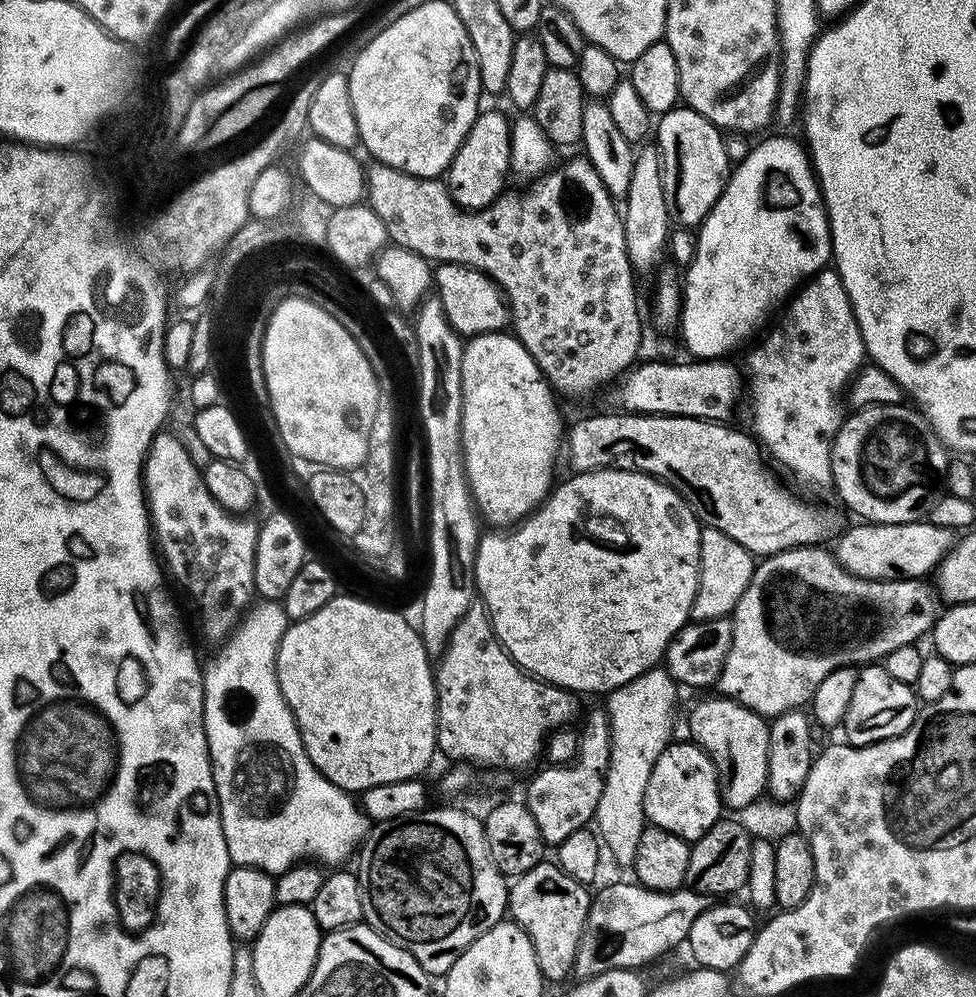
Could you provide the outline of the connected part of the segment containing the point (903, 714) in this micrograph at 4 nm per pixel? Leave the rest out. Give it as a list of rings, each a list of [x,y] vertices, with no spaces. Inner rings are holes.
[[[864,666],[859,669],[857,685],[845,712],[842,730],[847,743],[861,748],[874,742],[892,740],[914,722],[918,711],[916,689],[906,682],[898,682],[883,666]]]

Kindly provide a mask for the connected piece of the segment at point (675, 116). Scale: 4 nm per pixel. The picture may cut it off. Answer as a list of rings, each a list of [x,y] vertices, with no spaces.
[[[687,106],[671,108],[659,120],[660,129],[656,132],[655,143],[661,161],[676,160],[676,193],[671,193],[670,196],[675,219],[677,216],[679,223],[684,226],[699,226],[704,223],[710,210],[724,193],[724,185],[728,183],[730,163],[728,164],[728,152],[724,149],[725,137],[721,129]]]

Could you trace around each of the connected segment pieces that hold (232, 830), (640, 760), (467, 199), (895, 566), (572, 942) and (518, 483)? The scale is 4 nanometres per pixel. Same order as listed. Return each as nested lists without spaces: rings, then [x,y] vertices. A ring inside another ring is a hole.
[[[260,600],[253,603],[240,617],[236,627],[228,635],[227,640],[219,645],[217,652],[220,653],[209,664],[206,664],[202,672],[204,677],[204,733],[208,743],[208,756],[212,760],[216,803],[220,805],[220,821],[222,822],[222,830],[228,847],[228,859],[233,865],[257,868],[271,874],[285,872],[290,866],[311,860],[324,866],[327,866],[327,864],[332,864],[328,866],[343,865],[340,863],[351,852],[353,855],[357,851],[358,845],[367,836],[370,827],[368,816],[359,803],[344,789],[334,786],[334,782],[330,782],[312,765],[304,749],[304,743],[300,737],[294,714],[290,710],[286,698],[282,698],[282,690],[278,686],[278,674],[276,673],[276,648],[282,642],[284,631],[288,629],[289,623],[288,616],[284,613],[283,603],[274,600]]]
[[[662,666],[624,683],[607,695],[605,711],[611,722],[611,750],[604,776],[602,796],[596,807],[594,822],[599,839],[615,862],[631,869],[636,862],[638,842],[644,833],[644,798],[646,783],[665,746],[671,743],[674,710],[679,685]]]
[[[481,111],[460,144],[460,149],[448,163],[446,187],[452,201],[465,210],[485,208],[505,191],[504,175],[509,175],[511,163],[512,130],[509,117],[504,117],[500,112]]]
[[[927,519],[905,524],[856,522],[853,528],[847,528],[839,533],[835,541],[834,555],[847,572],[871,580],[919,580],[931,577],[954,543],[953,529],[934,526]]]
[[[555,862],[535,864],[533,868],[526,870],[521,876],[517,876],[511,881],[508,889],[507,915],[530,938],[530,942],[534,946],[534,954],[538,958],[538,970],[544,976],[545,981],[564,980],[572,976],[574,954],[578,954],[578,942],[582,938],[586,926],[589,903],[589,889],[574,878],[570,878],[570,874],[566,874]]]
[[[507,331],[487,332],[481,336],[473,336],[463,345],[461,354],[461,450],[464,458],[464,470],[468,480],[469,490],[472,496],[472,502],[475,510],[482,517],[483,523],[488,526],[515,526],[536,511],[541,504],[548,498],[549,492],[554,487],[552,480],[552,467],[556,464],[556,451],[562,448],[562,428],[560,432],[560,412],[556,409],[557,397],[554,395],[554,389],[547,380],[544,379],[543,372],[537,366],[534,357],[528,353],[526,346],[516,339],[515,335]]]

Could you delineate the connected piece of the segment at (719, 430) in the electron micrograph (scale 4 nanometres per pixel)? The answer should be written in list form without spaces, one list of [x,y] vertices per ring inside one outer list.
[[[619,415],[588,416],[578,421],[569,432],[567,429],[566,452],[568,448],[568,464],[573,473],[593,472],[599,468],[625,468],[656,476],[671,484],[707,527],[730,534],[734,542],[746,546],[746,550],[756,558],[773,556],[791,548],[820,546],[828,542],[824,540],[831,541],[841,531],[842,523],[834,509],[807,504],[790,489],[780,485],[779,478],[764,465],[765,457],[759,443],[747,431],[727,428],[729,425],[724,422],[685,416]]]

